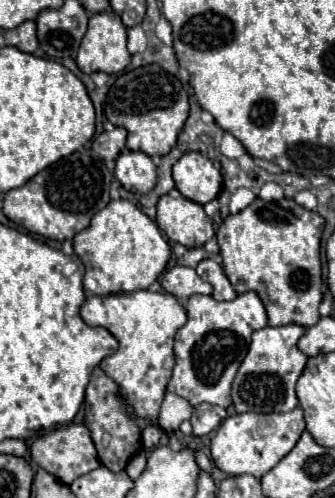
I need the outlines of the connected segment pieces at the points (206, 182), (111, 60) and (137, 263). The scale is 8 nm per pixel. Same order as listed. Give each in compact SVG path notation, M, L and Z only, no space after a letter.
M186 152L174 164L172 176L178 192L198 204L214 200L222 188L220 170L200 152Z
M114 10L94 14L78 48L76 64L82 72L120 72L130 64L126 48L126 26Z
M112 200L104 210L100 210L88 228L78 232L74 236L74 252L84 262L86 274L84 274L84 290L88 294L118 294L118 292L134 292L134 290L146 290L156 278L164 272L168 260L170 260L170 244L160 234L154 220L150 220L136 204L128 200Z

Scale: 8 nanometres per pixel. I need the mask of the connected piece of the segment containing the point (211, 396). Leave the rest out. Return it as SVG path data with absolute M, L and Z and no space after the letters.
M256 292L238 294L230 302L218 302L212 296L192 296L186 302L188 322L176 332L176 366L168 392L186 398L192 406L210 402L228 408L232 404L230 386L248 352L250 336L268 324L266 310Z

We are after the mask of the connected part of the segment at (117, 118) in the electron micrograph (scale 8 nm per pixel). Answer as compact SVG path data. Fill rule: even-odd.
M158 64L140 66L136 70L120 74L110 86L104 104L106 118L114 126L122 126L128 130L126 148L144 152L148 156L164 156L174 148L188 112L188 94L182 88L180 80Z

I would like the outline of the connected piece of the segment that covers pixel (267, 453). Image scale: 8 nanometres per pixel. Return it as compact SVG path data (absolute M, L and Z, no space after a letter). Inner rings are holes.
M294 408L290 412L272 412L272 414L256 414L244 412L228 416L216 430L216 436L210 442L214 464L226 474L252 474L254 478L262 478L270 468L274 468L298 442L304 432L304 412L302 408Z

